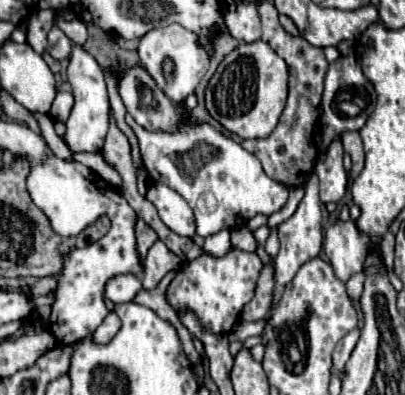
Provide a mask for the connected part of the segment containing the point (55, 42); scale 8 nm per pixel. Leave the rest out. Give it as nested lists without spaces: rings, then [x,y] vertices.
[[[54,25],[52,31],[48,33],[48,53],[54,59],[62,61],[62,59],[66,59],[70,55],[70,47],[72,47],[72,41]]]

